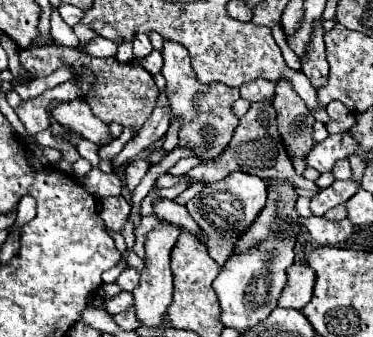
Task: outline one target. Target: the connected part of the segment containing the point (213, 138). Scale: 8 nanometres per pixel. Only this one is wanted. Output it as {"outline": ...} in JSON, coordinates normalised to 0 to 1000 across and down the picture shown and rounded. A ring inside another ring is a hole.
{"outline":[[[437,122],[437,228],[448,234],[448,288],[458,306],[458,359],[469,347],[485,353],[485,383],[480,383],[480,430],[512,430],[523,442],[528,466],[544,472],[576,472],[619,418],[625,383],[635,377],[635,347],[625,347],[619,335],[619,312],[625,300],[641,294],[641,264],[619,264],[598,246],[566,246],[566,252],[544,252],[523,234],[517,199],[507,187],[507,163],[501,145],[485,128],[458,128],[458,122]],[[523,276],[544,276],[544,288],[534,294],[534,306],[517,306],[517,282]]]}

